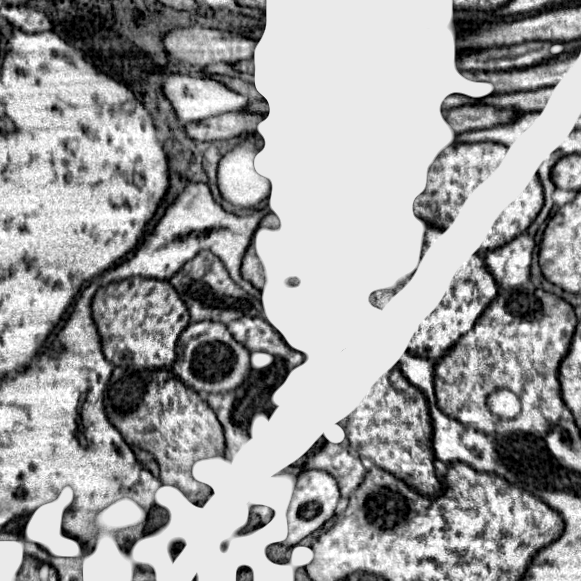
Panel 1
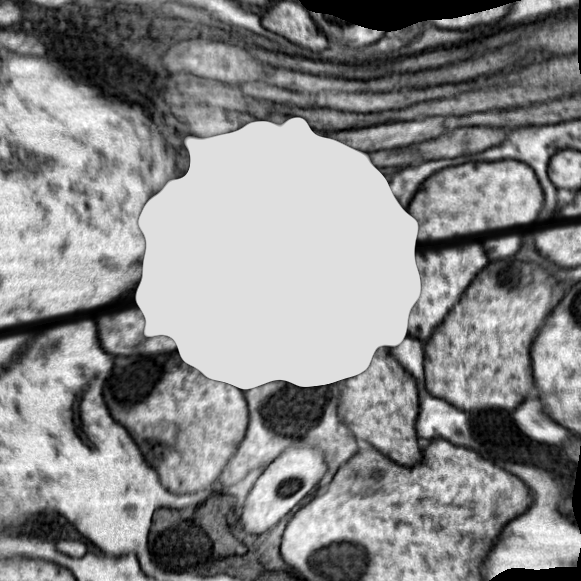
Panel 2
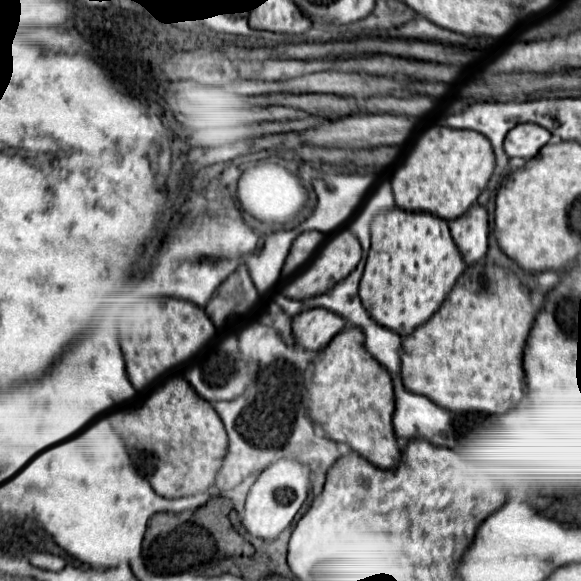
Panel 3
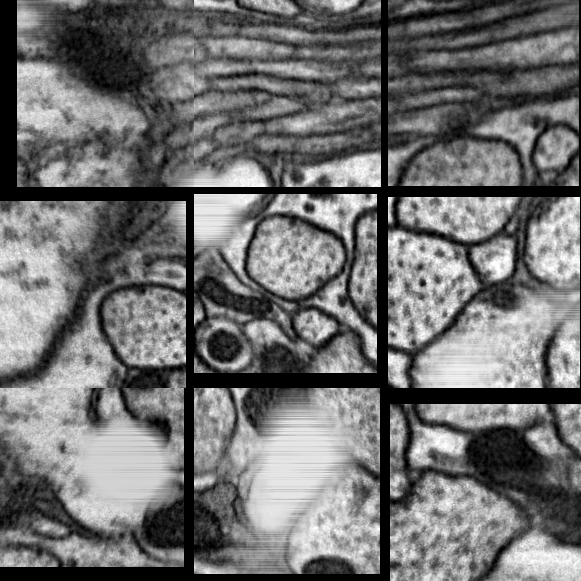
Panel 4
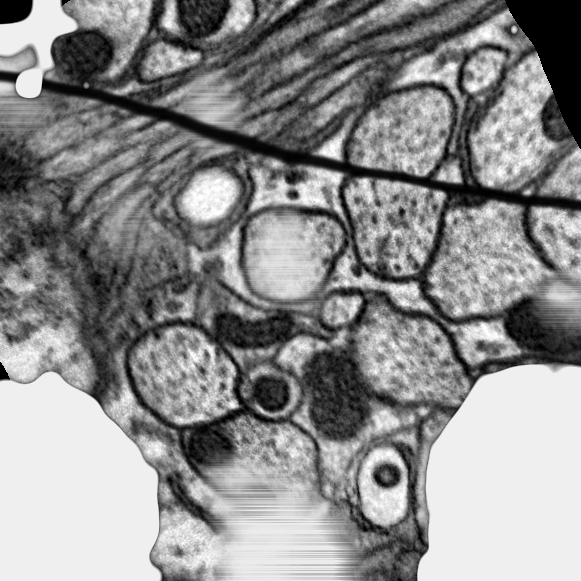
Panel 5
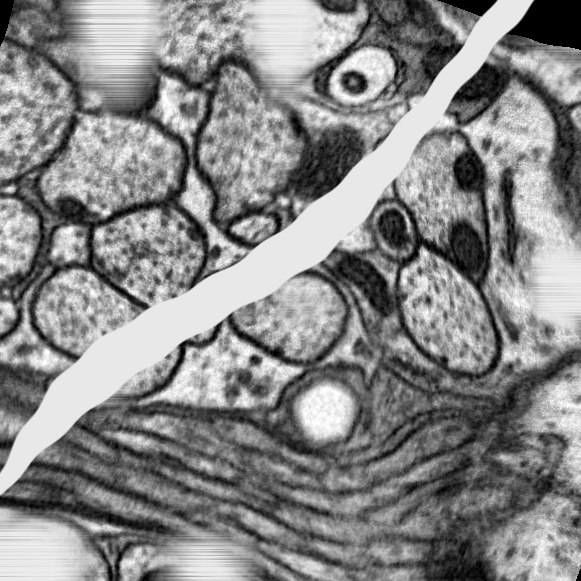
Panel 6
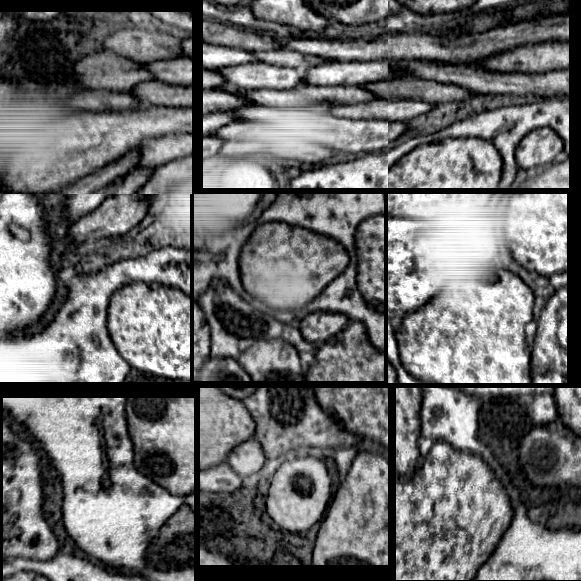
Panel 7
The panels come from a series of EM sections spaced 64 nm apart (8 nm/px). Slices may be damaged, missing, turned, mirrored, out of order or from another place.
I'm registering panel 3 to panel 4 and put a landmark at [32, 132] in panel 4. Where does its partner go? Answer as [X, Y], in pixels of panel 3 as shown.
[53, 140]

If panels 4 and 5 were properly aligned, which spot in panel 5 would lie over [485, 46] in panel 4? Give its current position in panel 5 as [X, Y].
[373, 8]

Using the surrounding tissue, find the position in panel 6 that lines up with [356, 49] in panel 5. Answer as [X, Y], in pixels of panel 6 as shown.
[92, 445]

